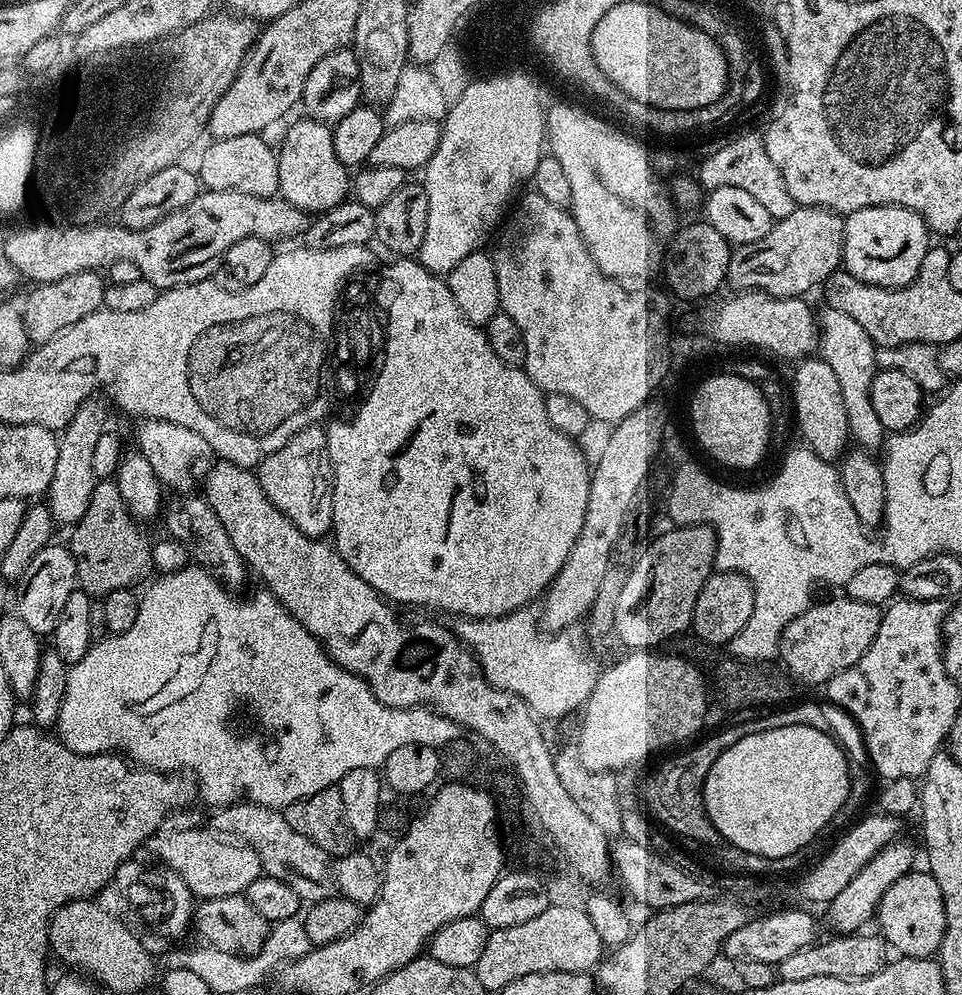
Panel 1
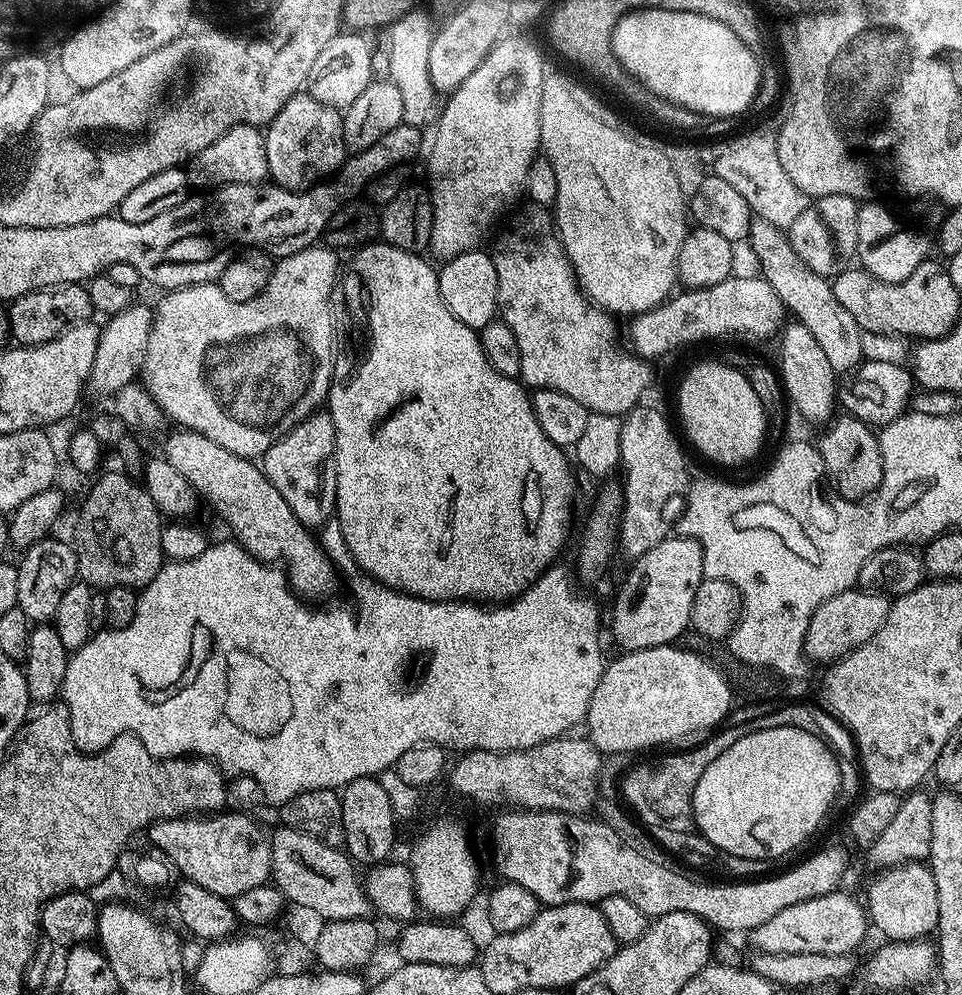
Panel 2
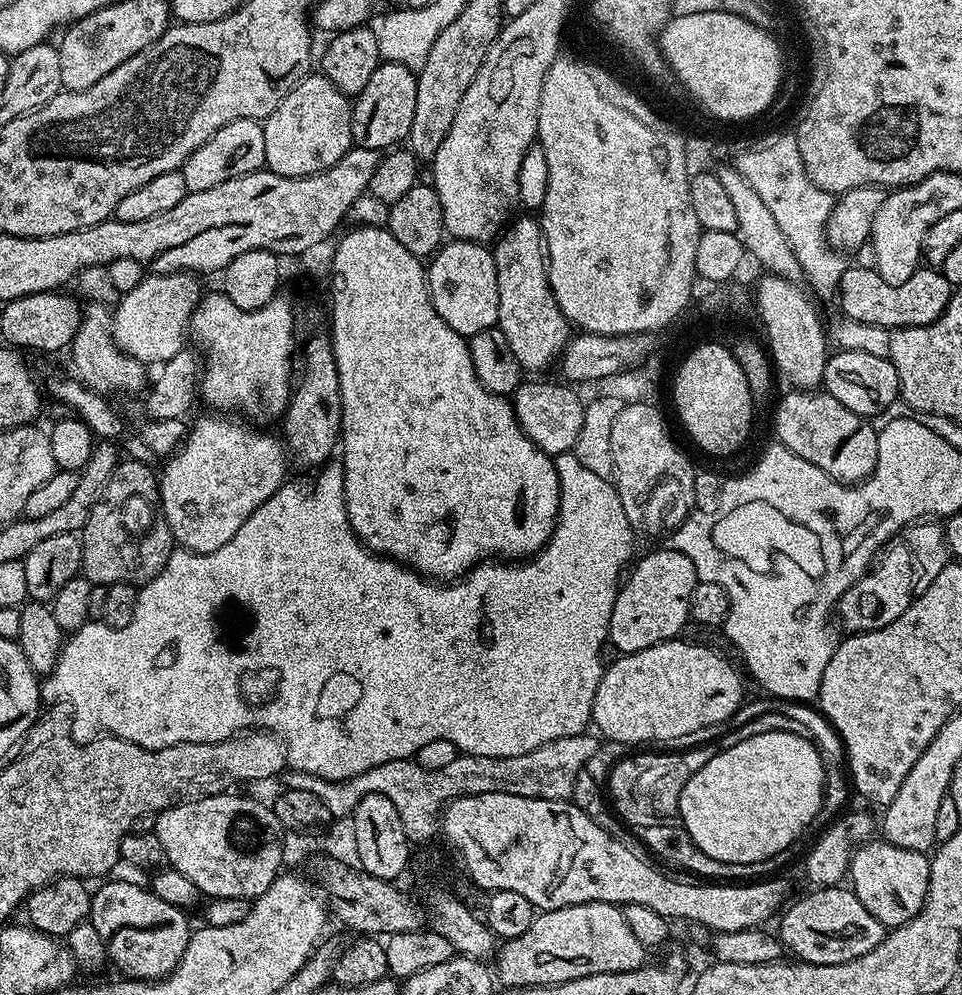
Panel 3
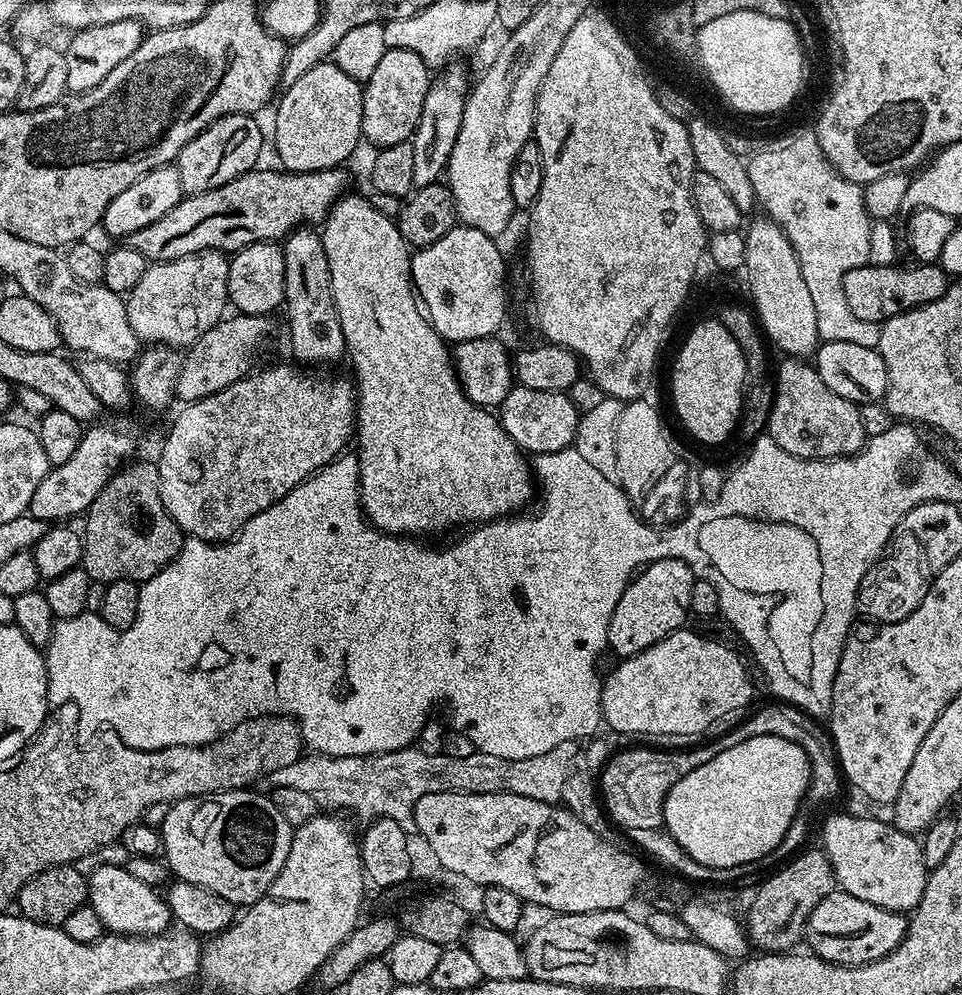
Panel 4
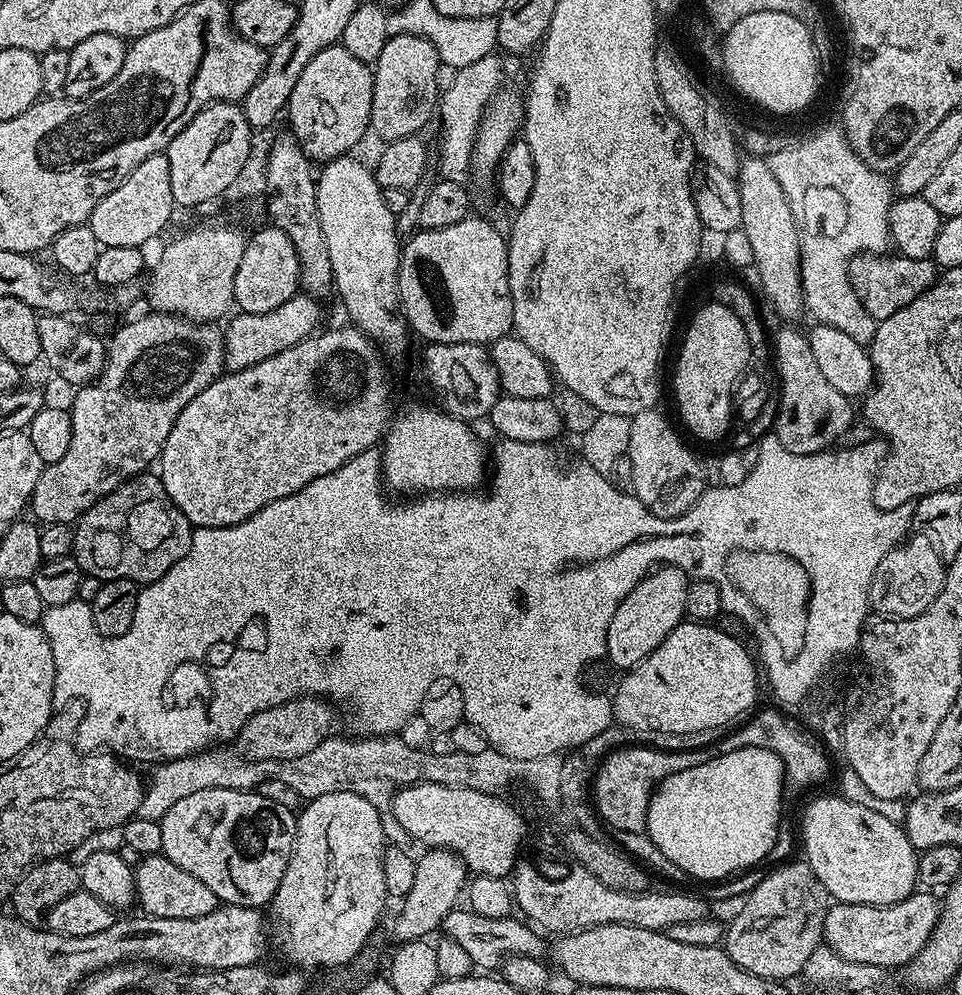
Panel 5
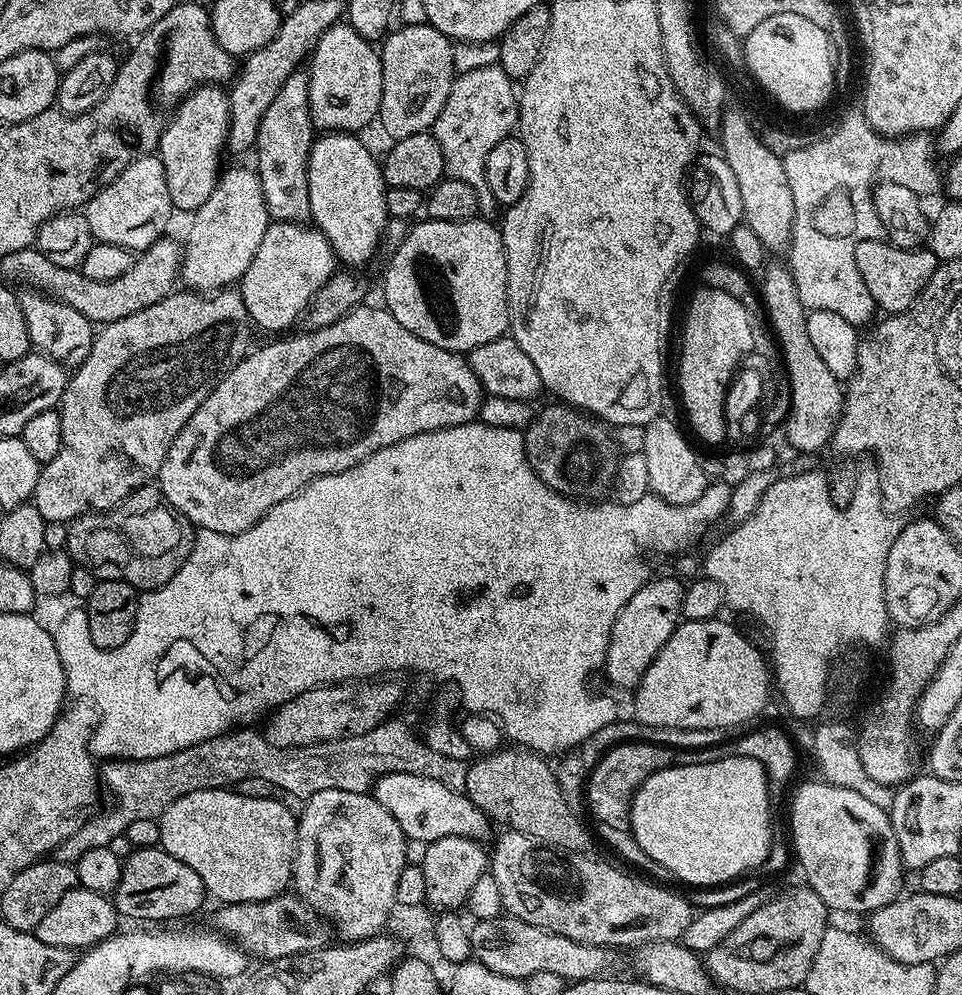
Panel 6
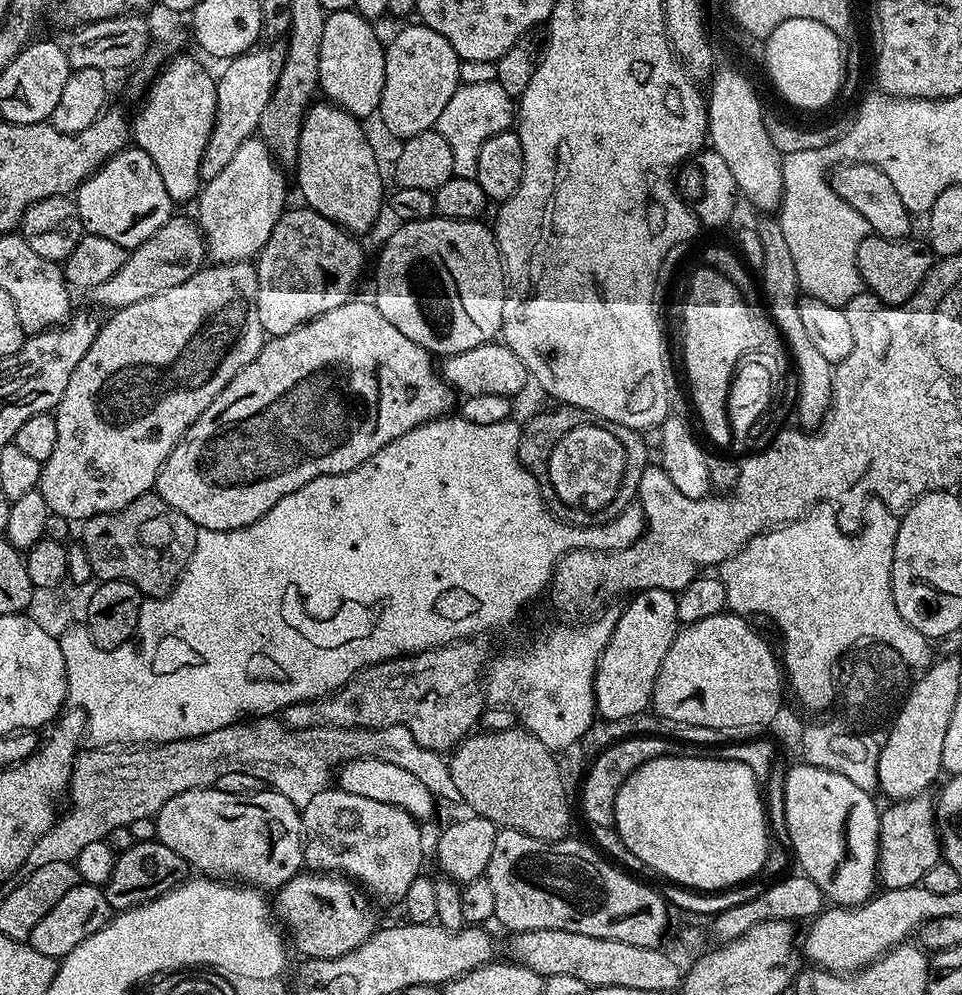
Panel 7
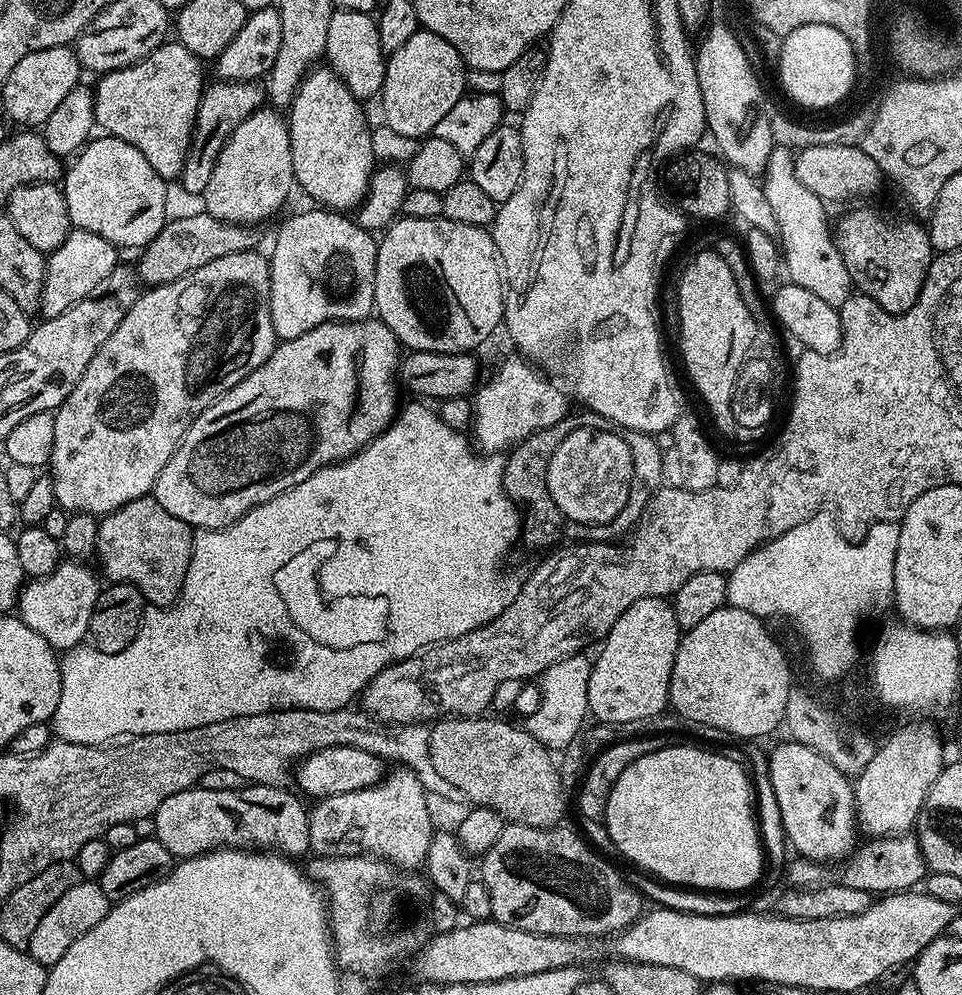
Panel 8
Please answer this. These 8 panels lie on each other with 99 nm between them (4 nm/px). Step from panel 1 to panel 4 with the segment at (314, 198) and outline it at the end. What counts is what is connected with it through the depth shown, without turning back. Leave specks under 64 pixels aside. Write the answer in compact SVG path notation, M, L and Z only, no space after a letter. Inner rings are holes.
M325 62L306 70L298 82L287 85L283 92L279 97L280 105L276 108L276 156L284 163L281 165L289 172L317 172L341 167L345 163L343 160L362 144L360 131L364 84L338 70L336 64Z

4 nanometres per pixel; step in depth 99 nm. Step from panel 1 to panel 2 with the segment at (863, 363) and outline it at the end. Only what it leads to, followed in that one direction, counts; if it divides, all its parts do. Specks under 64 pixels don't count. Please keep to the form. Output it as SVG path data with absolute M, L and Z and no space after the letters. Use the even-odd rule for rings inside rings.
M753 219L748 231L747 243L752 244L752 252L760 263L759 275L764 277L770 286L774 286L774 294L778 294L780 301L784 303L785 309L792 312L795 319L810 334L814 334L819 348L826 353L826 359L830 366L838 374L848 374L853 371L864 360L862 354L862 338L864 332L854 322L854 318L844 307L838 298L834 298L829 277L814 274L810 266L794 250L791 240L788 239L787 231L774 226L766 220Z

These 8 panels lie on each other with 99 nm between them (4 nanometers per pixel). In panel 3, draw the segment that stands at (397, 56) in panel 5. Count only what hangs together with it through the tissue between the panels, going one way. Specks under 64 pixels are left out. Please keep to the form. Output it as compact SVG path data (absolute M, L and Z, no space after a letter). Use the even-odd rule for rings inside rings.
M387 62L380 63L370 74L370 82L352 106L352 138L359 147L388 150L407 141L414 122L414 102L418 102L416 78L417 73L405 64Z

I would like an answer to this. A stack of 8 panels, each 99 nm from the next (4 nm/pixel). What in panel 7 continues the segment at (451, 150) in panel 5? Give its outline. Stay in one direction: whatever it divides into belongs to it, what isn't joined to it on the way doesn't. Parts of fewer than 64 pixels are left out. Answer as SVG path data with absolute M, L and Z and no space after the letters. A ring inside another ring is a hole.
M496 80L490 82L461 83L451 95L450 101L438 116L435 131L442 134L453 151L454 172L458 177L475 179L478 168L478 154L482 146L495 136L507 131L514 122L516 106L514 98Z

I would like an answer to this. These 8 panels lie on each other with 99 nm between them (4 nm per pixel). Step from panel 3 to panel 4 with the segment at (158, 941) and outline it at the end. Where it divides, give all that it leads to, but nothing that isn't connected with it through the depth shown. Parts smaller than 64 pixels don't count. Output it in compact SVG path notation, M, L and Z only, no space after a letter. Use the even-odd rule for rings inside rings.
M102 866L88 877L87 903L102 918L109 933L121 936L157 936L173 923L168 901L157 889L134 878L126 866Z

